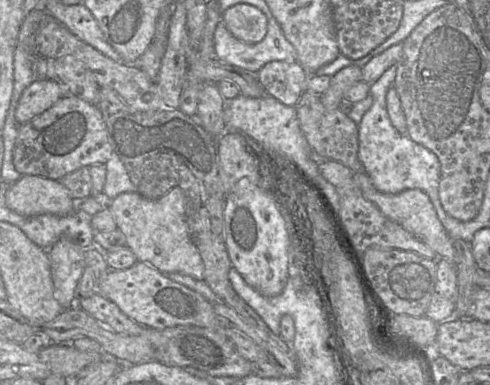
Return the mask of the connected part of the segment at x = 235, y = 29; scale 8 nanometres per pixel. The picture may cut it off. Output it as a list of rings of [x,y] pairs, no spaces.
[[[239,3],[222,14],[222,21],[229,32],[245,43],[258,43],[267,33],[267,17],[257,7]]]

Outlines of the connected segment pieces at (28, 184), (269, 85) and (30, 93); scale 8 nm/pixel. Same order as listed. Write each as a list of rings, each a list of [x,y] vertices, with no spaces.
[[[22,175],[9,185],[6,205],[27,217],[40,214],[65,216],[77,208],[69,190],[59,181],[34,175]]]
[[[283,61],[265,64],[257,75],[266,94],[286,106],[296,106],[309,78],[307,71],[298,62]]]
[[[36,78],[26,87],[18,101],[15,118],[25,124],[52,107],[63,97],[61,85],[47,78]]]

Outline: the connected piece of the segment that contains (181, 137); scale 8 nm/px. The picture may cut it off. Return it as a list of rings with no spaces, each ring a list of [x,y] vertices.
[[[100,88],[98,109],[105,122],[113,151],[123,162],[129,177],[136,187],[136,192],[148,199],[164,196],[174,187],[179,187],[185,195],[185,216],[189,235],[199,250],[204,263],[204,280],[212,291],[227,305],[231,306],[249,324],[257,327],[263,334],[273,340],[282,352],[293,353],[290,343],[274,334],[257,312],[251,308],[233,289],[229,280],[229,270],[232,267],[224,234],[225,193],[219,177],[217,139],[210,135],[198,122],[196,117],[185,115],[180,109],[161,108],[151,111],[138,111],[125,103],[120,96],[110,88]]]

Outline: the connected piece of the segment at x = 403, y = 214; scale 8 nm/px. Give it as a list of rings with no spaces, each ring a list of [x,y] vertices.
[[[354,173],[353,180],[360,188],[364,198],[373,202],[386,217],[424,242],[438,258],[445,258],[453,263],[455,255],[453,240],[448,236],[439,221],[436,211],[425,192],[419,189],[407,189],[397,194],[382,193],[374,188],[366,173]]]

